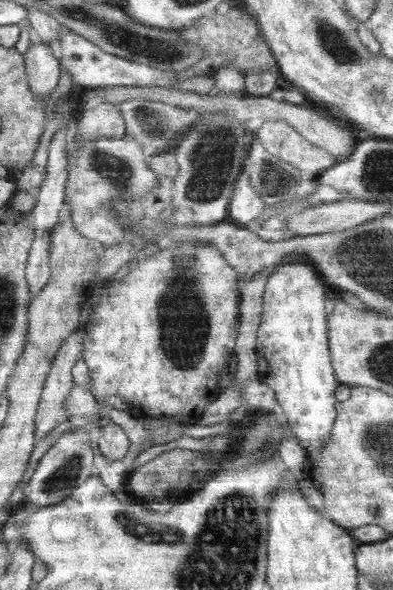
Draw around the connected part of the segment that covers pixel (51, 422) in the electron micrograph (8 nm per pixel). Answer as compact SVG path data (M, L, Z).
M83 330L72 332L57 351L45 388L42 390L35 418L36 443L41 442L49 430L66 422L69 417L66 415L64 400L75 383L72 368L77 358L82 356L83 338Z

